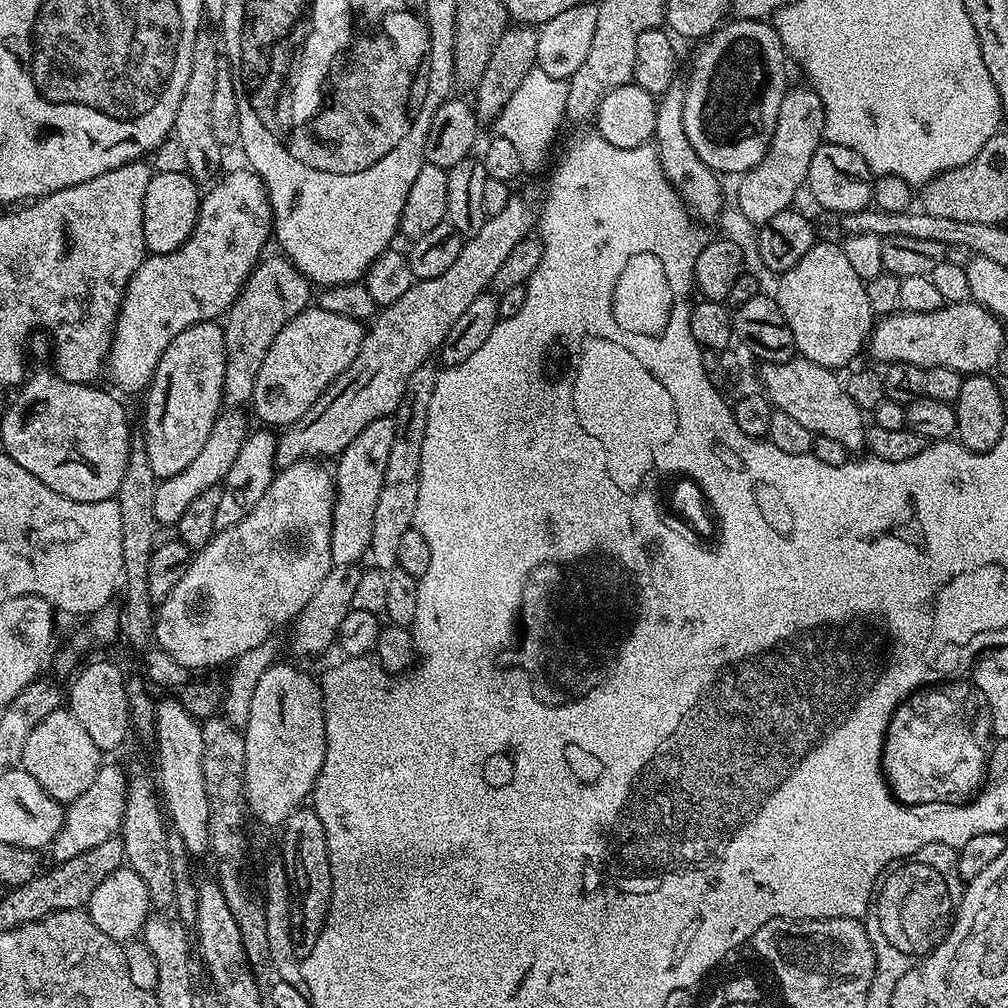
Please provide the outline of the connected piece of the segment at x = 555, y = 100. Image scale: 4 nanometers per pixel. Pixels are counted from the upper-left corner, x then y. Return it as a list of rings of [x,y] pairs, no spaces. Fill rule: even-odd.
[[[535,67],[530,74],[522,78],[518,90],[514,90],[506,106],[494,121],[495,135],[514,142],[518,155],[525,165],[532,166],[535,160],[544,160],[548,156],[548,147],[556,140],[556,131],[560,123],[566,120],[564,107],[568,97],[568,81],[550,78],[541,68]]]

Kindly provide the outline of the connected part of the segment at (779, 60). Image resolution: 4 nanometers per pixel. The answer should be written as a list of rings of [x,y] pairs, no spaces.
[[[733,19],[697,48],[700,49],[684,84],[682,122],[686,138],[690,138],[698,158],[713,172],[746,173],[766,158],[782,98],[790,87],[789,61],[780,35],[771,23]]]

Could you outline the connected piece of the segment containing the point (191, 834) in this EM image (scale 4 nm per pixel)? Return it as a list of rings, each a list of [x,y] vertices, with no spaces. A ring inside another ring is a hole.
[[[179,699],[160,700],[156,705],[157,736],[156,772],[158,792],[166,807],[171,827],[182,836],[186,850],[193,857],[205,855],[208,847],[208,819],[210,802],[207,801],[206,783],[203,778],[204,742],[201,721],[191,716]]]

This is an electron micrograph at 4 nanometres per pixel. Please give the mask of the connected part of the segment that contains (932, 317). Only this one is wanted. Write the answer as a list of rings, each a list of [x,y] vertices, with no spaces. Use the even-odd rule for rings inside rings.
[[[965,302],[963,304],[945,304],[944,307],[939,308],[938,310],[930,310],[930,314],[910,314],[909,312],[897,311],[891,316],[883,317],[873,327],[871,337],[866,345],[867,351],[870,353],[873,352],[878,359],[881,360],[881,365],[887,366],[890,364],[913,364],[922,369],[930,368],[945,368],[946,370],[954,370],[955,372],[961,374],[988,374],[993,370],[992,367],[1000,360],[1000,355],[1004,352],[1004,328],[1002,325],[1001,317],[995,316],[995,314],[989,309],[984,308],[981,304],[975,302]]]

